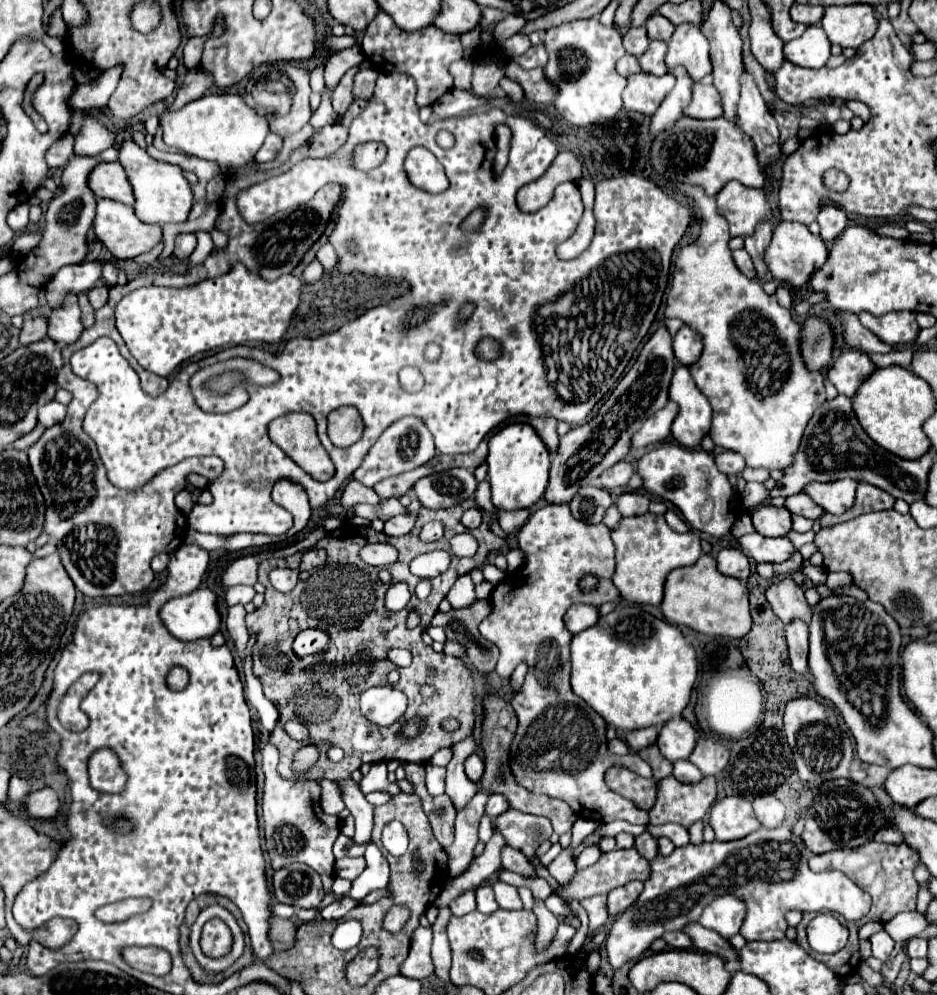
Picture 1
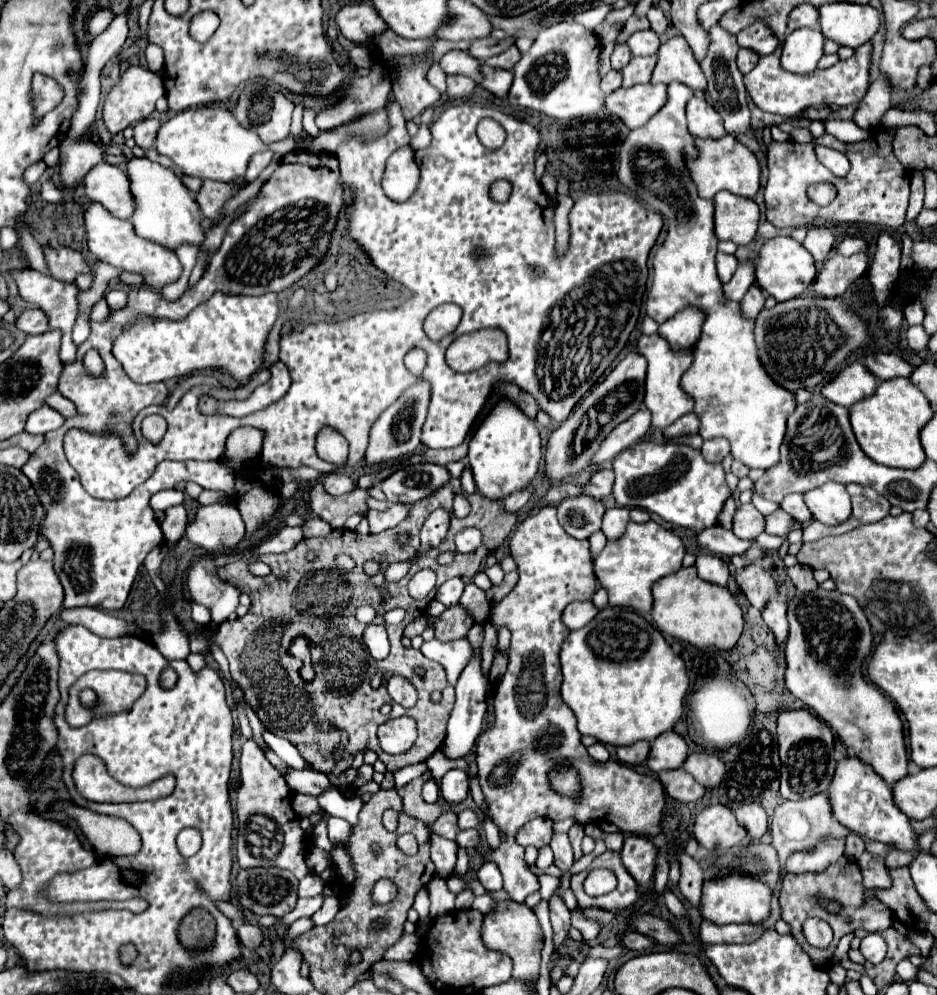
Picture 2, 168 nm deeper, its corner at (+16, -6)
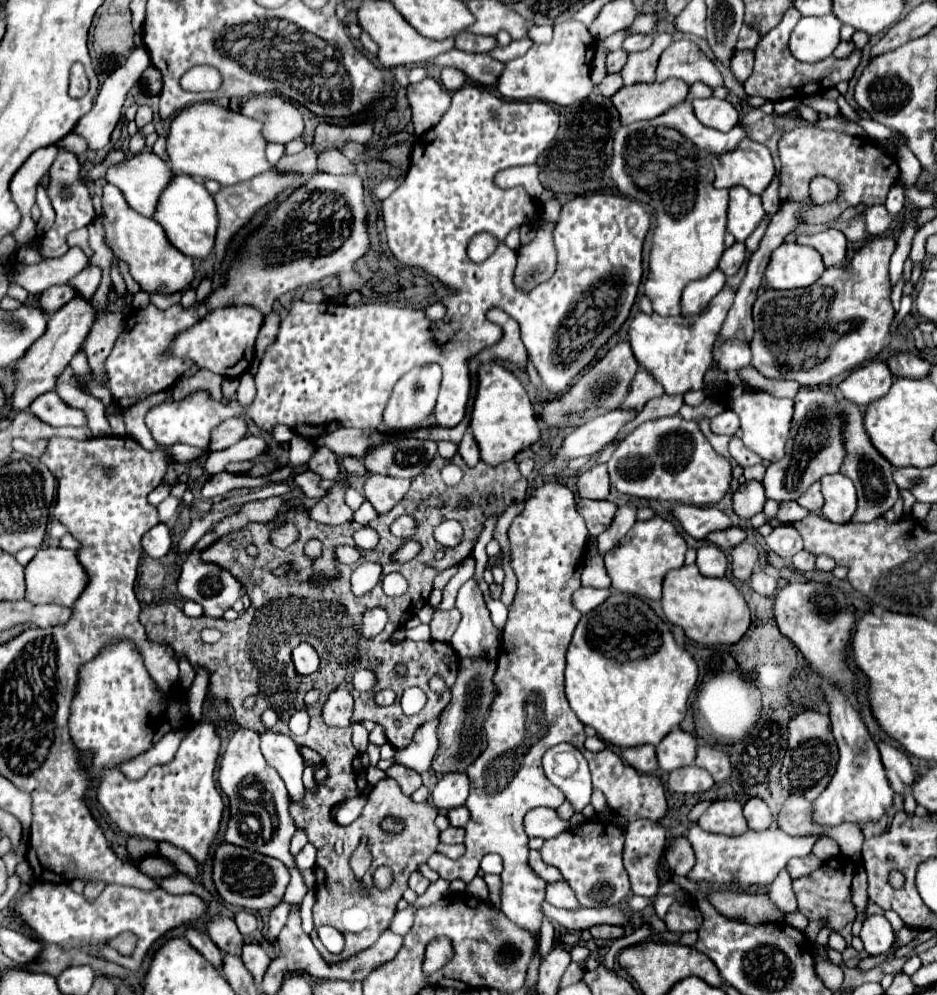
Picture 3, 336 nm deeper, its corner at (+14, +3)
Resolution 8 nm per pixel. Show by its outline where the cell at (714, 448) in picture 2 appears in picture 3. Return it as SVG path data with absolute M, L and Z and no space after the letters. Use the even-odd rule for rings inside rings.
M726 409L724 413L716 415L712 421L710 421L710 429L712 433L716 435L734 435L740 427L740 421L738 421L738 415L734 415L734 411Z

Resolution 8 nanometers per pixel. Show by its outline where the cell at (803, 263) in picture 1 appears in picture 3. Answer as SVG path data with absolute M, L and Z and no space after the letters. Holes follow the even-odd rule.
M782 243L772 251L766 267L766 283L772 289L810 287L824 273L824 263L818 251L798 243Z

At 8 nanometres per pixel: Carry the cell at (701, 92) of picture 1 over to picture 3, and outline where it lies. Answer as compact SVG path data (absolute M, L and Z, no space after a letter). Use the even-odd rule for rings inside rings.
M708 97L708 99L694 99L692 105L694 105L694 115L706 127L728 133L738 123L738 113L728 101Z

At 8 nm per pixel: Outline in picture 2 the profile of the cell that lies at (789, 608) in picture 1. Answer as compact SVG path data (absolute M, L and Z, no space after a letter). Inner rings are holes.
M752 564L748 568L738 570L736 584L746 594L750 604L758 610L762 610L766 606L766 602L778 594L774 578L760 564Z

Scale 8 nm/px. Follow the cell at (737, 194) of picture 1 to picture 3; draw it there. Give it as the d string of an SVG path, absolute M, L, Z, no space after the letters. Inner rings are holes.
M740 185L730 189L728 231L736 237L736 241L746 241L746 237L756 229L762 217L764 209L758 195L746 191L746 187Z

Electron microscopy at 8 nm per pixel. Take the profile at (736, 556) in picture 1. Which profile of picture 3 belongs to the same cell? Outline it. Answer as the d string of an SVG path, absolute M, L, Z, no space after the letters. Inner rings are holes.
M702 545L698 549L696 565L698 565L700 573L706 577L724 577L726 567L728 567L728 559L722 553L722 549L718 549L714 545Z

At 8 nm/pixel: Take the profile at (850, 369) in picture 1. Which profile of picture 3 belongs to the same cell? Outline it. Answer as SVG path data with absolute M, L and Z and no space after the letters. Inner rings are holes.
M870 361L864 367L858 367L852 371L840 385L838 391L844 399L852 401L860 409L864 409L870 401L880 399L888 393L892 385L892 375L886 363L882 361Z

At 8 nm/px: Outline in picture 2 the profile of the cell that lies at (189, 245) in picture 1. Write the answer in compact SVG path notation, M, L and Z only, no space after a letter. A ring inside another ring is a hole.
M96 202L86 210L84 218L86 218L86 232L88 232L88 248L98 260L108 262L124 272L136 272L136 274L144 276L144 282L148 286L152 286L152 290L164 288L166 284L172 284L180 278L182 264L180 264L176 252L172 252L152 240L140 238L128 220L120 220L120 218L112 216L102 204L96 204Z

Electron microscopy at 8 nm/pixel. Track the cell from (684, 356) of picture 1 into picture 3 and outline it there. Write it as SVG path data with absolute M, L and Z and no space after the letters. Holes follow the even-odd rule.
M718 269L712 271L706 279L688 283L682 293L682 301L680 301L682 315L698 315L698 311L706 309L710 299L714 295L718 295L718 291L724 287L724 283L726 283L726 277Z

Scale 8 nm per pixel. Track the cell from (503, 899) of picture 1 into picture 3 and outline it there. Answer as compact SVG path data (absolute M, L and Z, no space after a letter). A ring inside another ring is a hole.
M474 877L470 883L468 883L468 889L466 889L472 897L478 897L478 899L486 899L488 897L488 887L484 883L482 877Z

